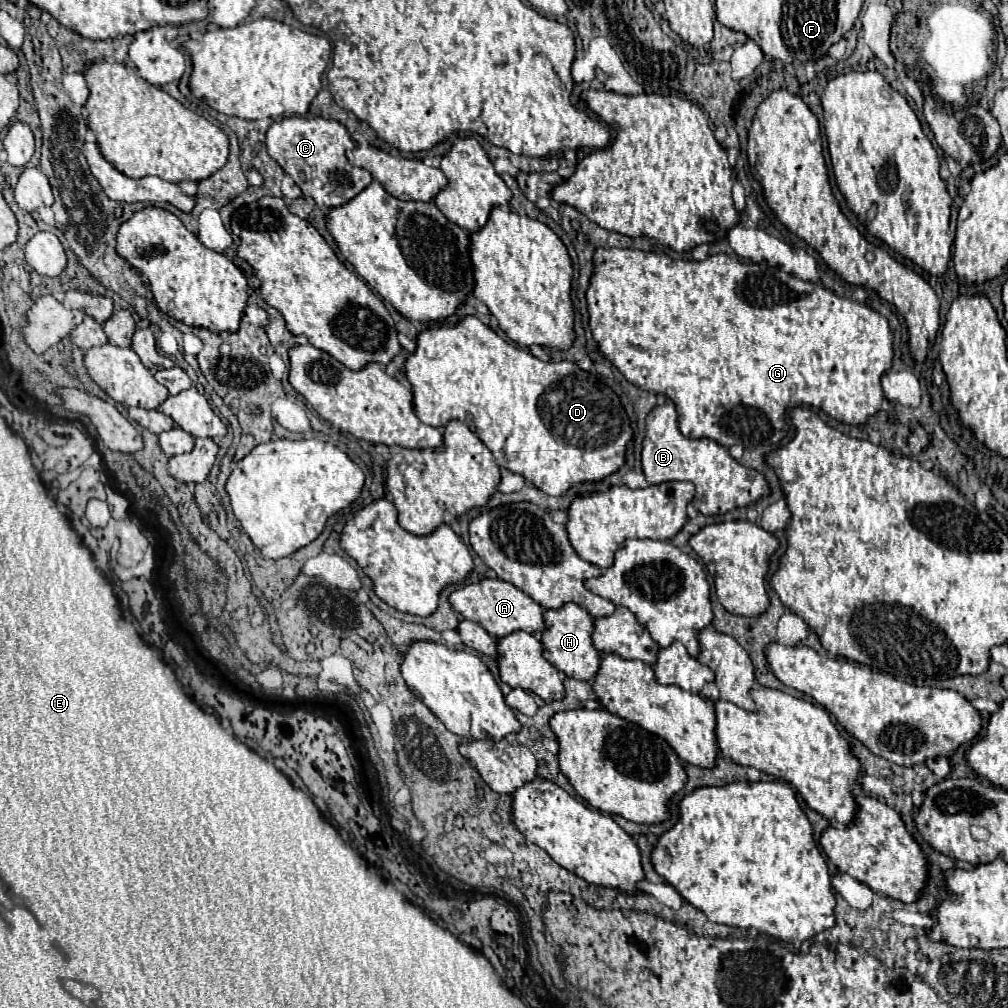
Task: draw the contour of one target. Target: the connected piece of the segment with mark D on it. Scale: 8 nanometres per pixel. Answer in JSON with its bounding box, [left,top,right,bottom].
[405,317,633,497]

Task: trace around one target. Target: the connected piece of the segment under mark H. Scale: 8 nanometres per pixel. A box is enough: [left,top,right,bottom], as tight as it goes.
[541,603,599,681]

